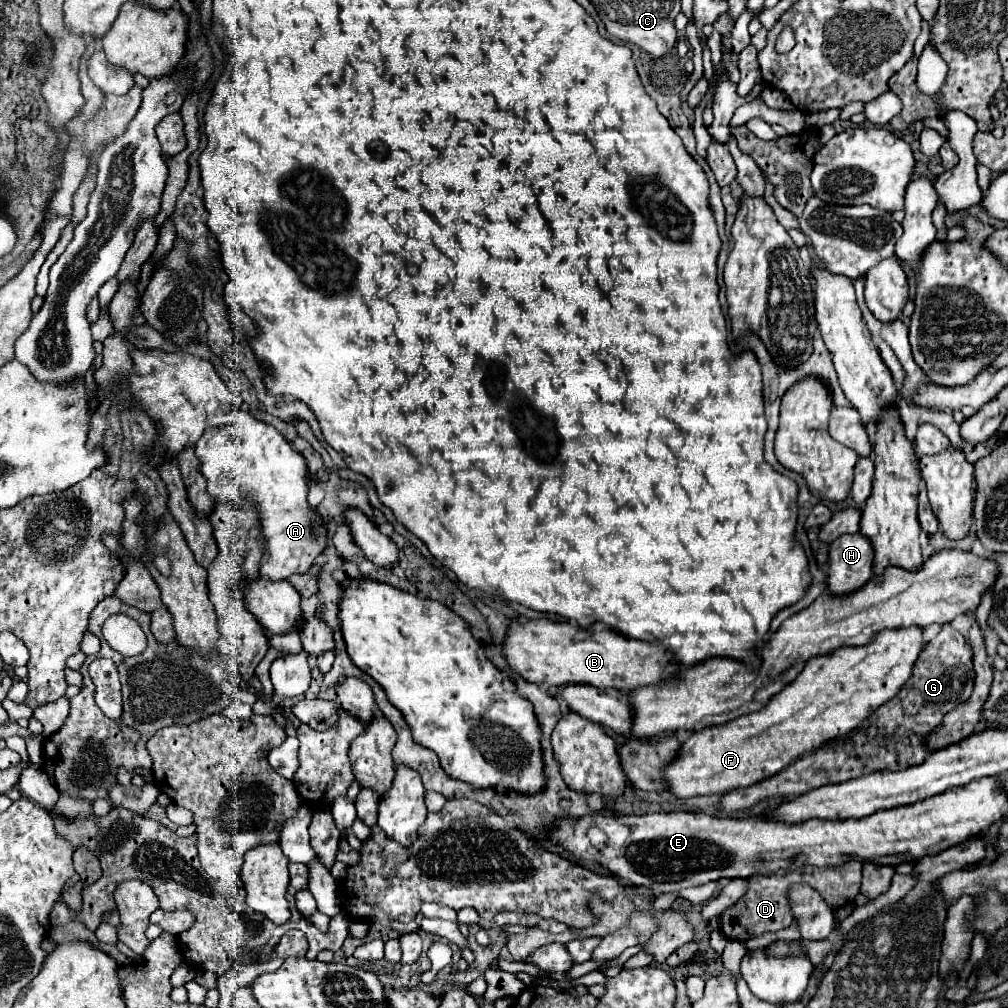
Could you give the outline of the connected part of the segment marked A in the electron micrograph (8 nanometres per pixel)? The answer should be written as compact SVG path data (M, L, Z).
M254 419L252 429L208 429L200 441L196 441L196 457L200 461L200 473L208 479L208 493L216 501L234 501L242 503L244 499L252 499L260 505L260 521L262 521L262 533L268 547L268 557L260 563L260 575L270 581L280 581L290 577L292 573L306 573L318 553L326 547L326 531L322 529L322 523L318 521L318 515L312 511L306 495L308 495L308 483L306 483L306 461L304 457L282 437L278 429L272 425Z

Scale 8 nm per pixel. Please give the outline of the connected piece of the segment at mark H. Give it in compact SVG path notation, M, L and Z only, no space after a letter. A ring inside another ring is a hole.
M862 533L840 535L830 545L828 589L832 595L852 593L872 577L874 547Z

